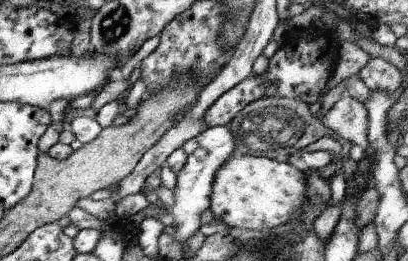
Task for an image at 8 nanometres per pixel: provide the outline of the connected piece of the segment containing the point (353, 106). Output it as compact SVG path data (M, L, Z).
M342 93L340 99L320 119L324 127L336 133L338 140L344 141L344 145L356 144L366 152L369 151L366 109L348 93Z

